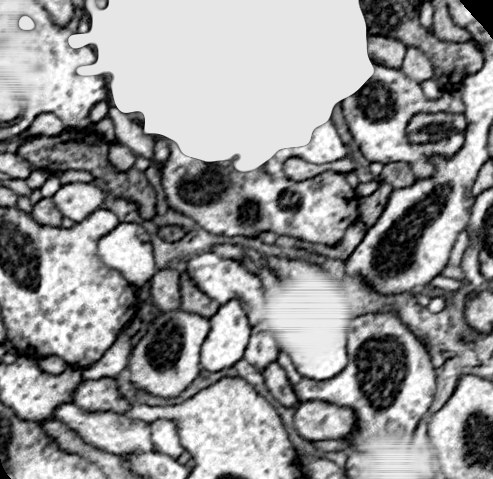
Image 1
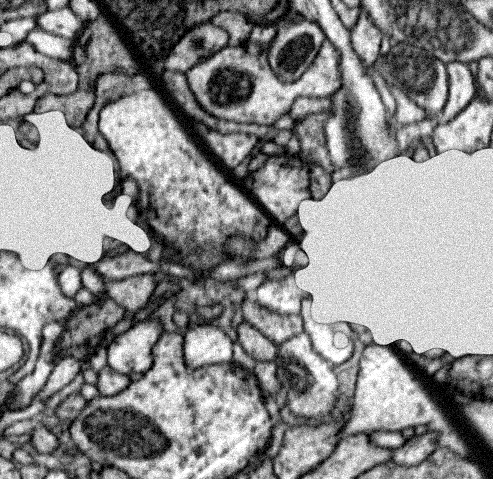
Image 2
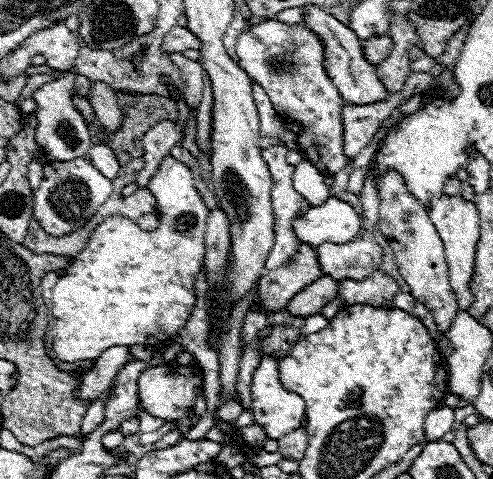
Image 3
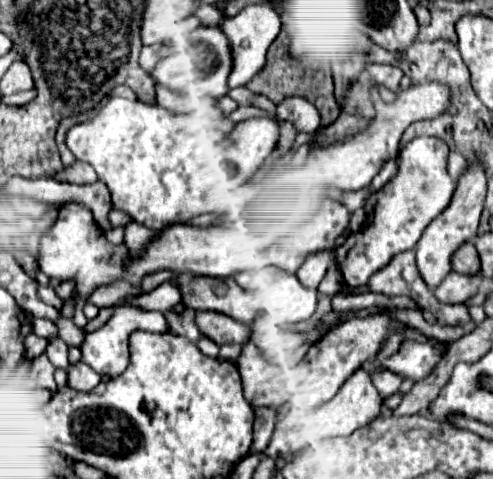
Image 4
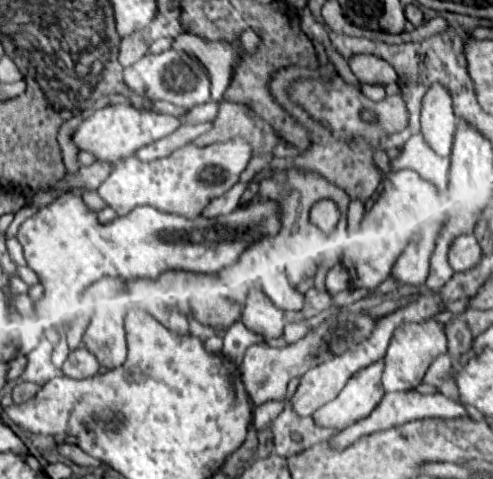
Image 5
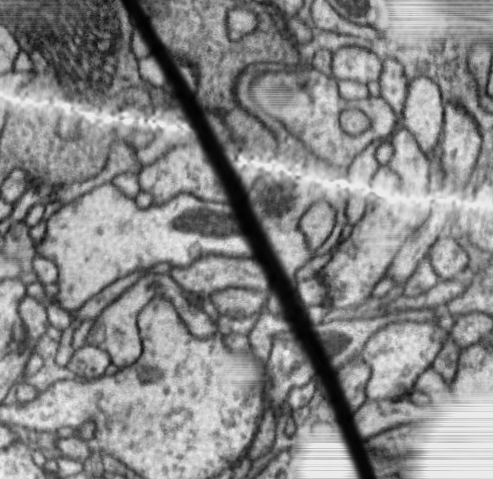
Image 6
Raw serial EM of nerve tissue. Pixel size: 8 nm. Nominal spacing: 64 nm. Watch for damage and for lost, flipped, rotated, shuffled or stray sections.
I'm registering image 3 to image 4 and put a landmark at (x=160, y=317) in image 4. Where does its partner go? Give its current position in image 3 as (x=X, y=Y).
(x=270, y=350)

